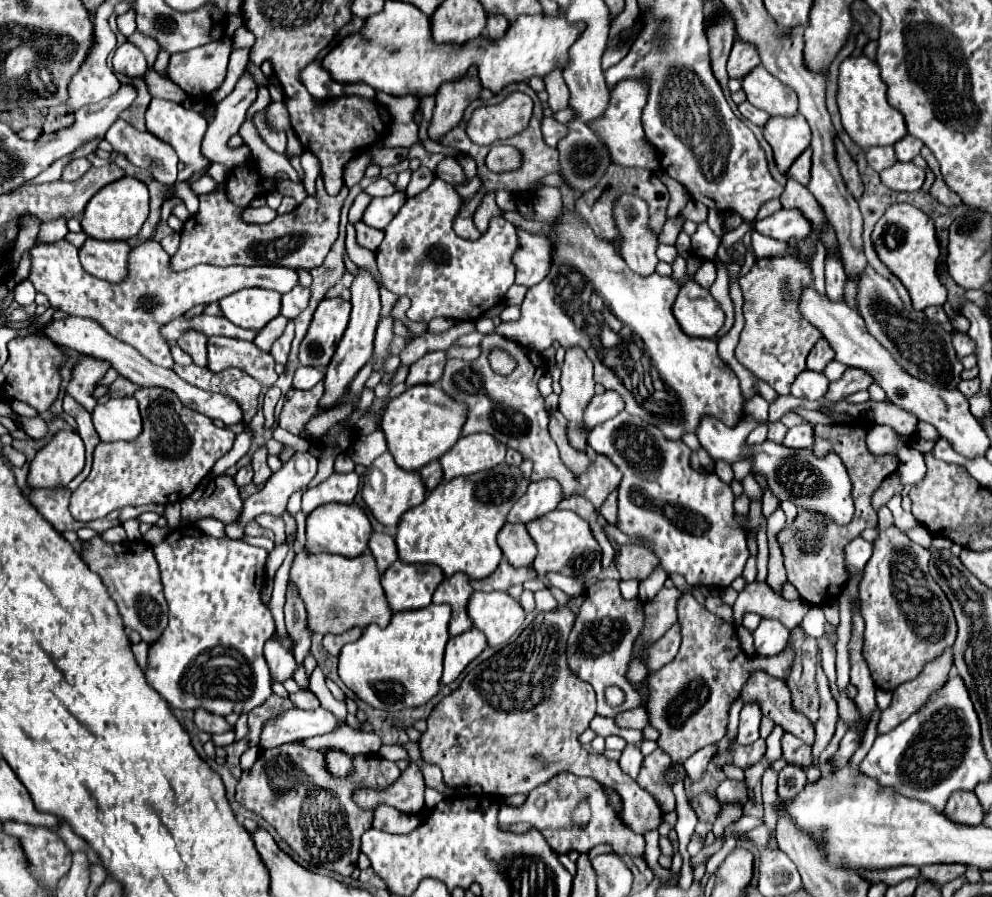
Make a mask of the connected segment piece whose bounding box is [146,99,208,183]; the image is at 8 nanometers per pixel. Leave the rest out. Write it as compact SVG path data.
M152 99L150 101L150 107L146 111L146 131L152 133L154 137L162 139L164 143L172 145L176 155L178 155L178 159L186 163L186 169L182 169L178 173L178 181L176 183L186 181L194 171L200 171L200 169L208 167L208 161L204 161L204 157L200 155L200 149L198 149L200 137L204 137L206 127L208 127L206 119L200 113L192 111L192 109L184 109L182 105L178 105L174 101L166 101L166 99Z

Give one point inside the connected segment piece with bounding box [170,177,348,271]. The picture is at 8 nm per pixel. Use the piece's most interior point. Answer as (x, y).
(217, 234)

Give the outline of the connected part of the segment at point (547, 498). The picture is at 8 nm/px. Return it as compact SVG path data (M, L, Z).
M542 479L542 481L530 483L530 489L522 495L522 499L508 513L508 521L510 523L534 521L534 519L554 511L562 499L564 499L564 495L562 495L562 487L558 481Z

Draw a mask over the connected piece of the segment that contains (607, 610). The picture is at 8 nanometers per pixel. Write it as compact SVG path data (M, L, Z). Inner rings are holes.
M604 579L604 581L592 583L586 589L584 603L580 605L580 613L576 615L574 627L568 637L566 655L568 655L568 665L570 665L572 673L576 673L582 681L586 681L594 687L594 691L598 695L598 715L602 715L602 717L616 717L618 713L630 711L640 705L642 695L626 681L624 675L626 675L626 669L628 669L628 663L632 657L634 639L638 637L642 625L644 625L642 605L636 599L632 599L632 601L622 599L618 581ZM610 685L616 685L622 691L626 691L624 705L618 705L618 707L606 705L604 689Z

